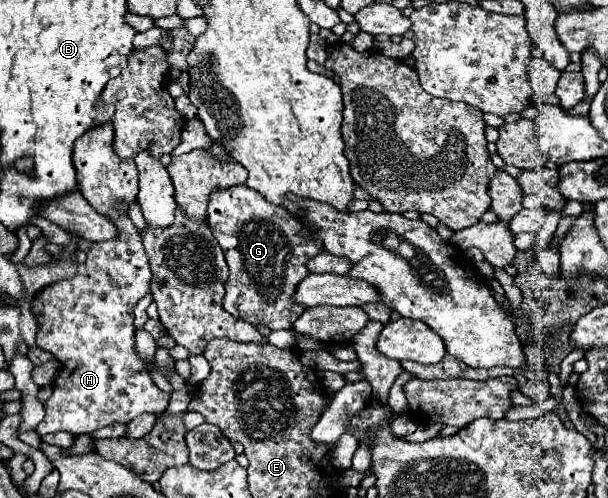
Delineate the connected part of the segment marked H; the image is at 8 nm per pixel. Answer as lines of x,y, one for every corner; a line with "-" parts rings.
123,206
115,220
109,216
107,220
117,228
117,238
93,242
87,250
87,260
77,266
75,278
59,280
43,288
33,300
33,314
39,326
35,342
61,362
53,394
43,404
45,418
37,428
39,436
59,430
79,436
115,422
127,424
145,412
159,416
171,398
149,376
151,368
159,366
139,360
135,354
133,308
149,294
151,286
151,270
141,234

